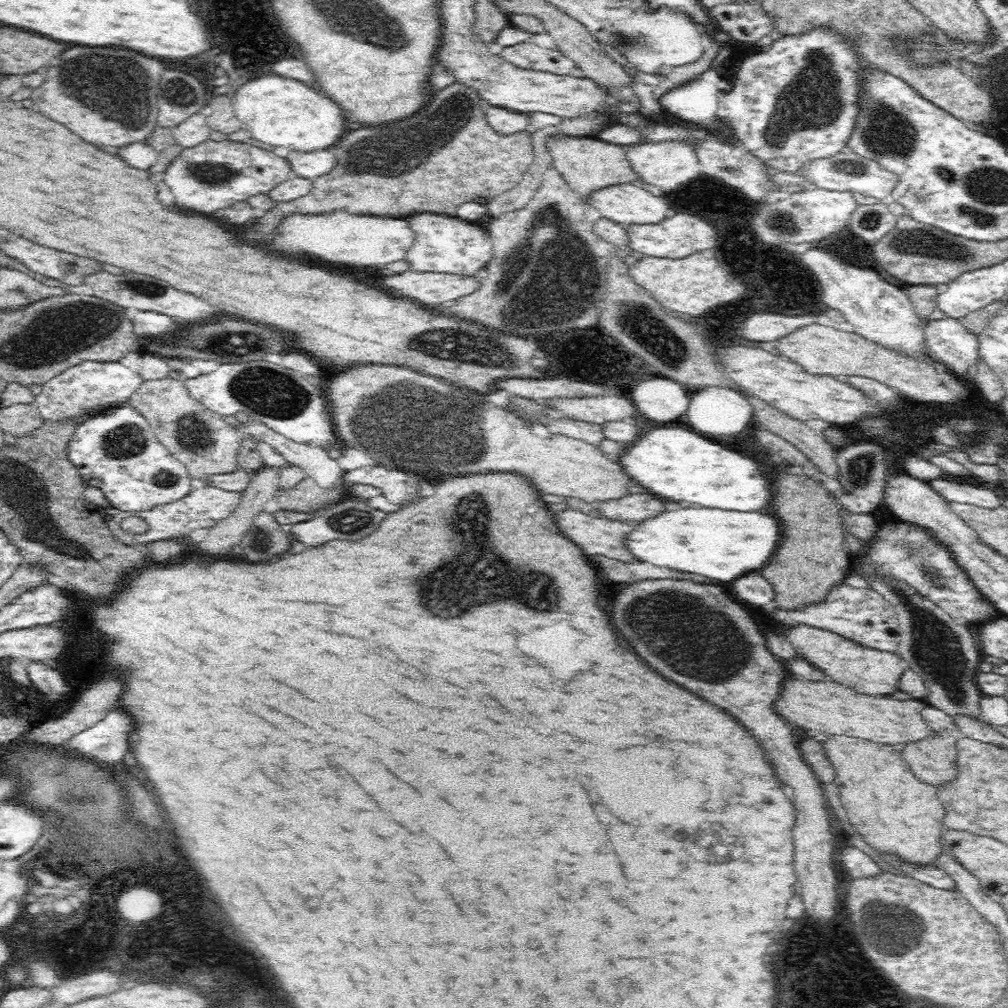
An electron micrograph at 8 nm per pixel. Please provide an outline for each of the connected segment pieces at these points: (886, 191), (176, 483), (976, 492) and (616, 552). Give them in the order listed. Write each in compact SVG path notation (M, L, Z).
M846 150L846 153L841 153L841 157L835 161L829 162L829 158L814 160L814 164L810 164L810 168L806 168L806 172L797 172L797 174L810 180L813 187L826 186L822 189L848 191L851 194L859 192L881 201L890 195L900 182L899 176L894 172L886 170L874 160L860 158L853 152L848 153L848 150Z
M131 405L114 406L79 424L65 453L84 486L97 488L108 506L120 511L171 503L192 488L184 465L159 443L148 422Z
M938 477L928 479L927 483L946 501L956 501L964 504L973 504L984 508L1000 506L1000 498L993 490L986 486L974 486L966 482L954 482Z
M574 509L551 513L551 520L558 532L576 544L586 556L606 556L612 560L630 560L620 548L620 536L630 530L628 522L588 515Z

